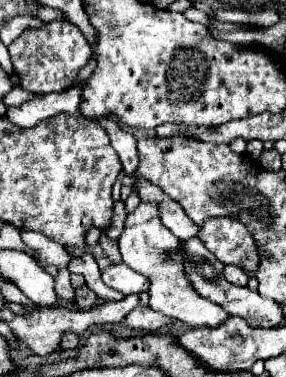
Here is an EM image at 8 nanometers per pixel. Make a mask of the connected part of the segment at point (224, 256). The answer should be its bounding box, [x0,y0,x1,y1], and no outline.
[198,217,258,277]

